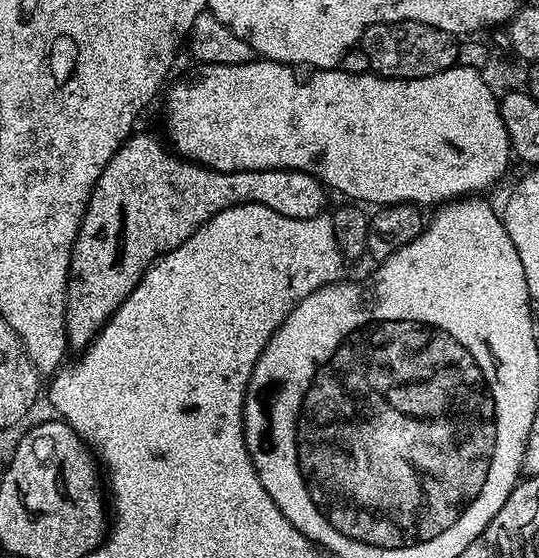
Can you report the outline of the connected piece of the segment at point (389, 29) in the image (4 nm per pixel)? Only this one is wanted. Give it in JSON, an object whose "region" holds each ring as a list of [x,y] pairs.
{"region":[[[396,21],[394,25],[373,25],[362,35],[359,45],[370,57],[371,70],[378,77],[410,81],[439,75],[457,64],[458,38],[418,21]]]}

